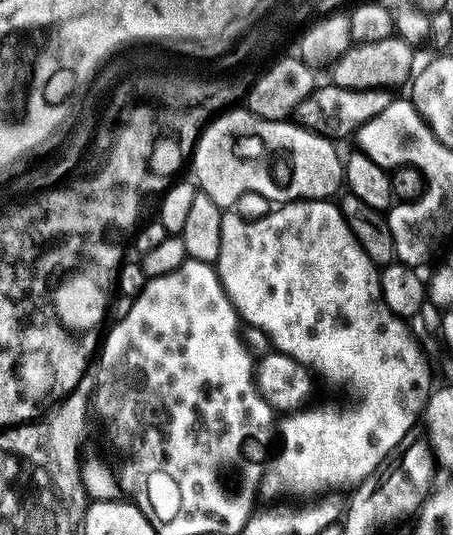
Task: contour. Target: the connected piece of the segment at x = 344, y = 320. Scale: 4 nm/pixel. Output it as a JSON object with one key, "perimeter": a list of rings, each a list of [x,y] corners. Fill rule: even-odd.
{"perimeter":[[[334,201],[284,202],[255,219],[231,213],[235,212],[224,213],[221,220],[221,252],[213,265],[240,319],[247,326],[265,332],[278,353],[297,360],[312,375],[319,377],[320,374],[331,382],[348,386],[360,398],[359,414],[326,414],[323,410],[303,408],[278,419],[279,455],[276,458],[274,455],[263,471],[262,497],[271,498],[274,494],[321,496],[326,492],[339,492],[335,490],[345,486],[358,487],[404,445],[406,434],[414,428],[415,422],[417,426],[426,410],[433,389],[427,358],[418,340],[411,335],[407,327],[410,325],[389,312],[381,296],[380,267],[365,256],[365,248],[361,248],[353,232],[349,232],[343,211]]]}

